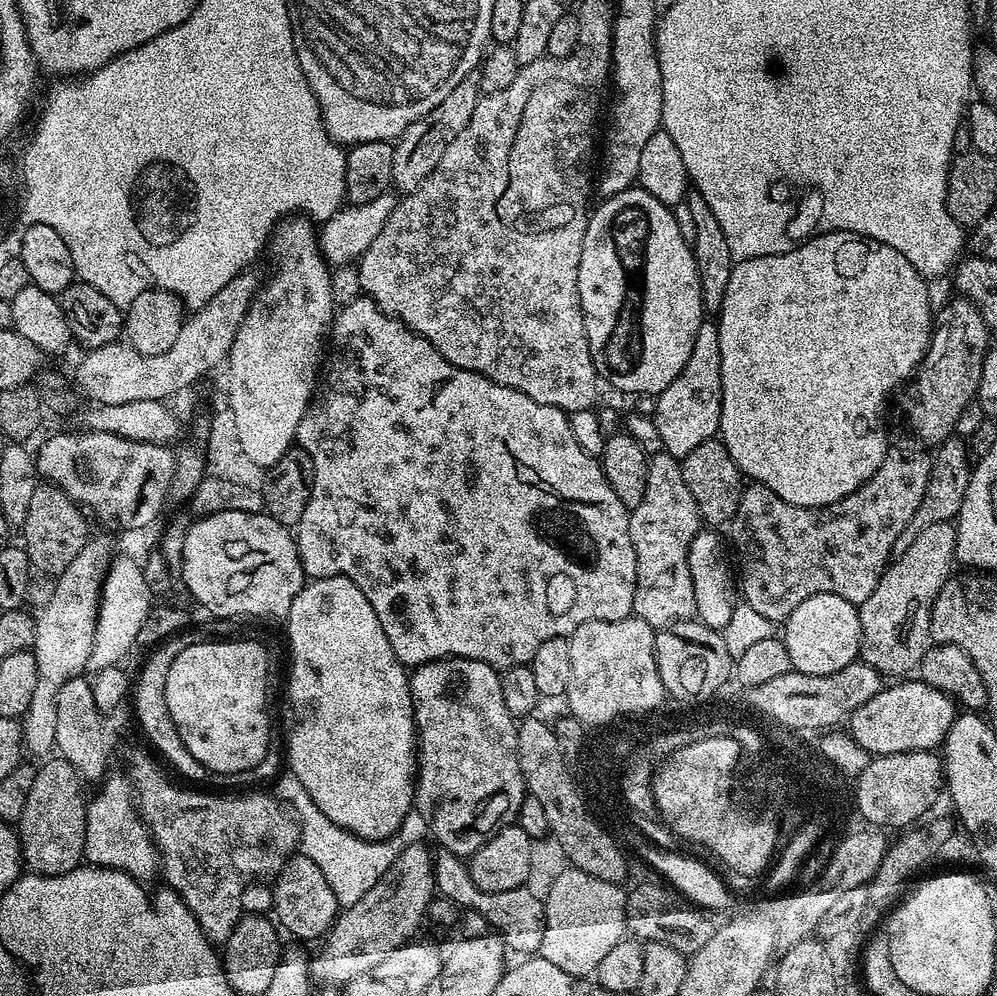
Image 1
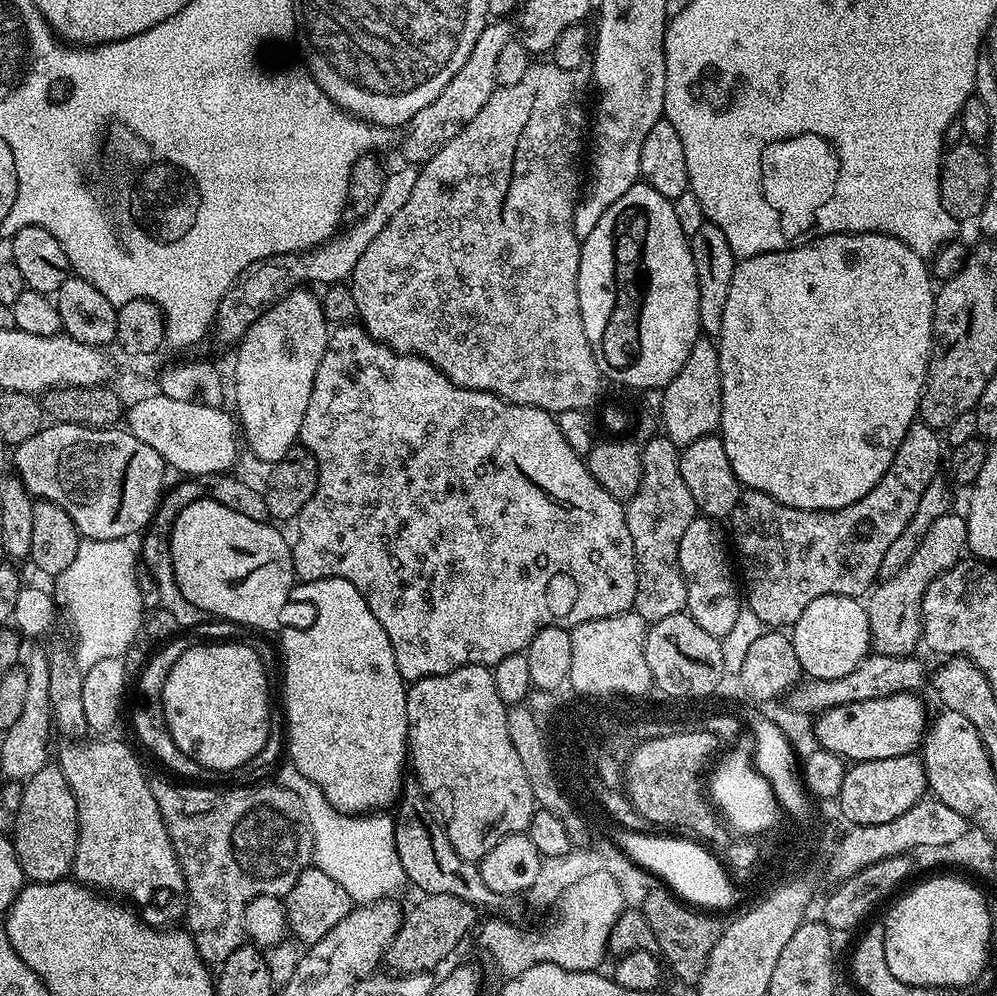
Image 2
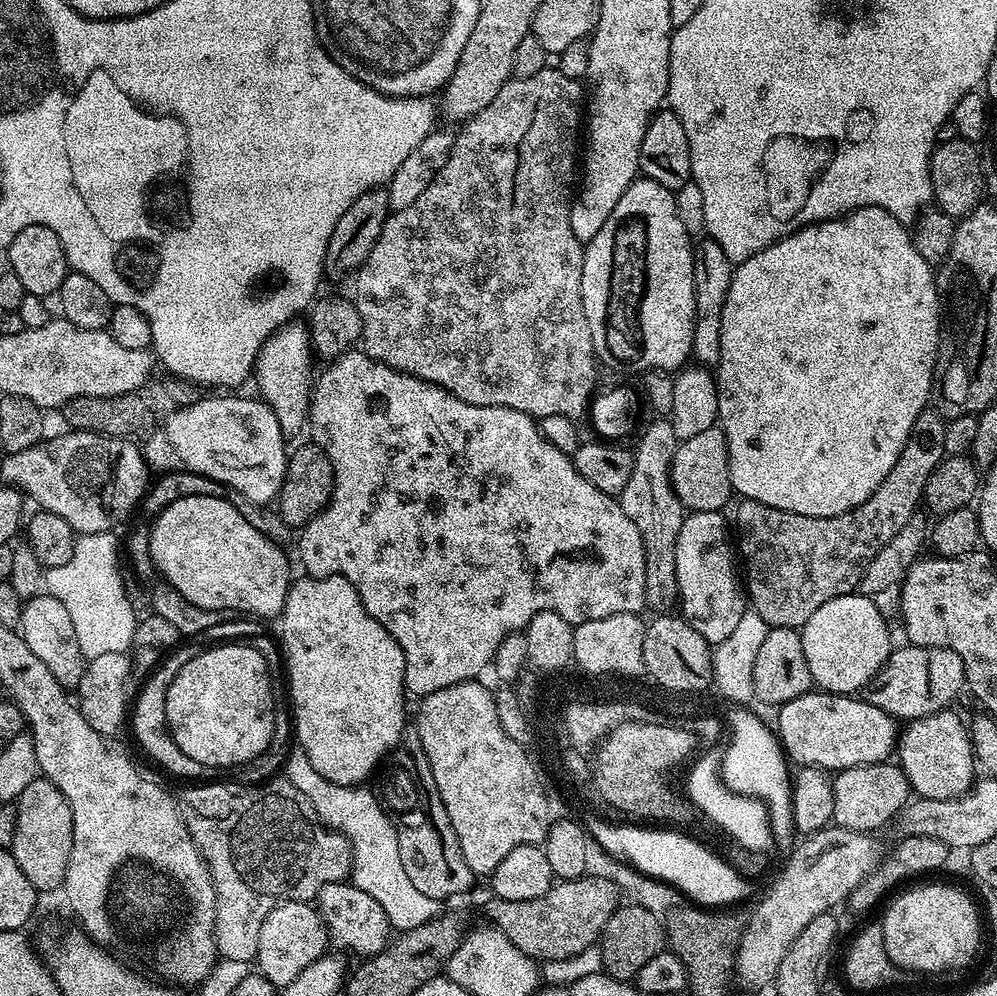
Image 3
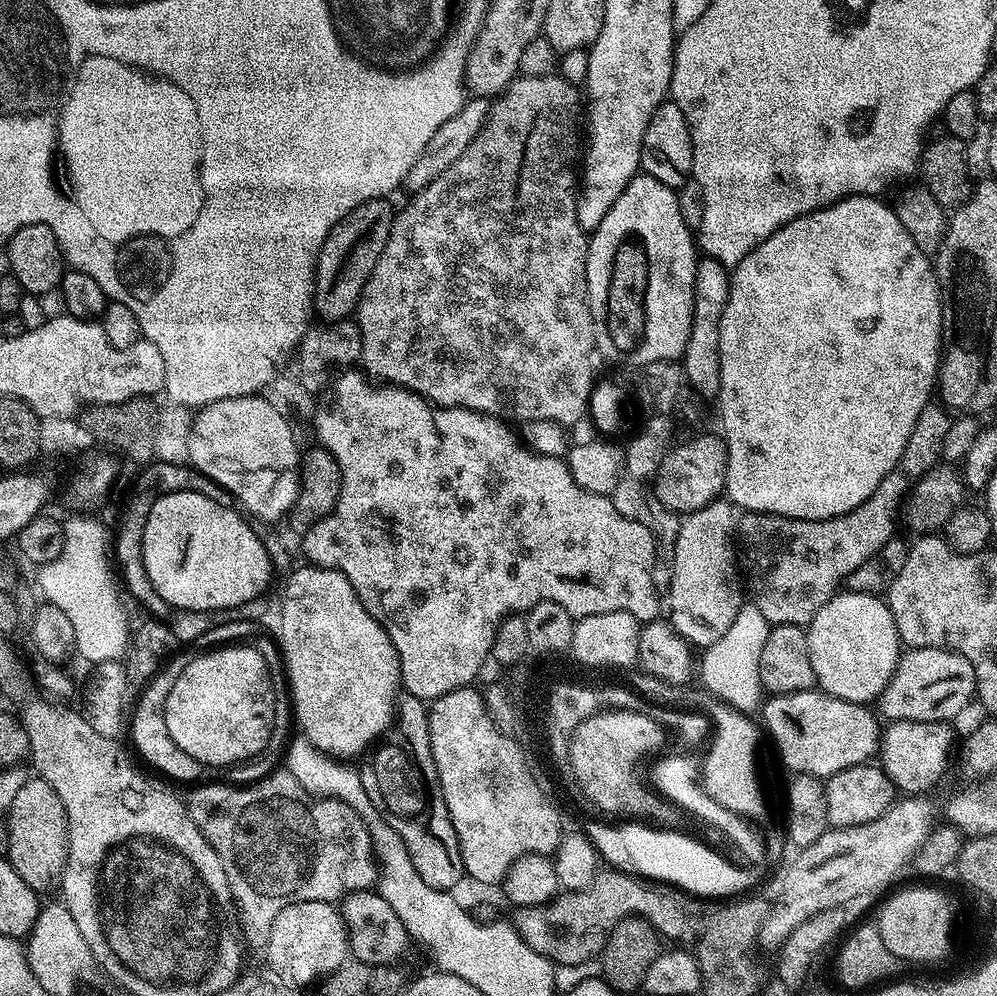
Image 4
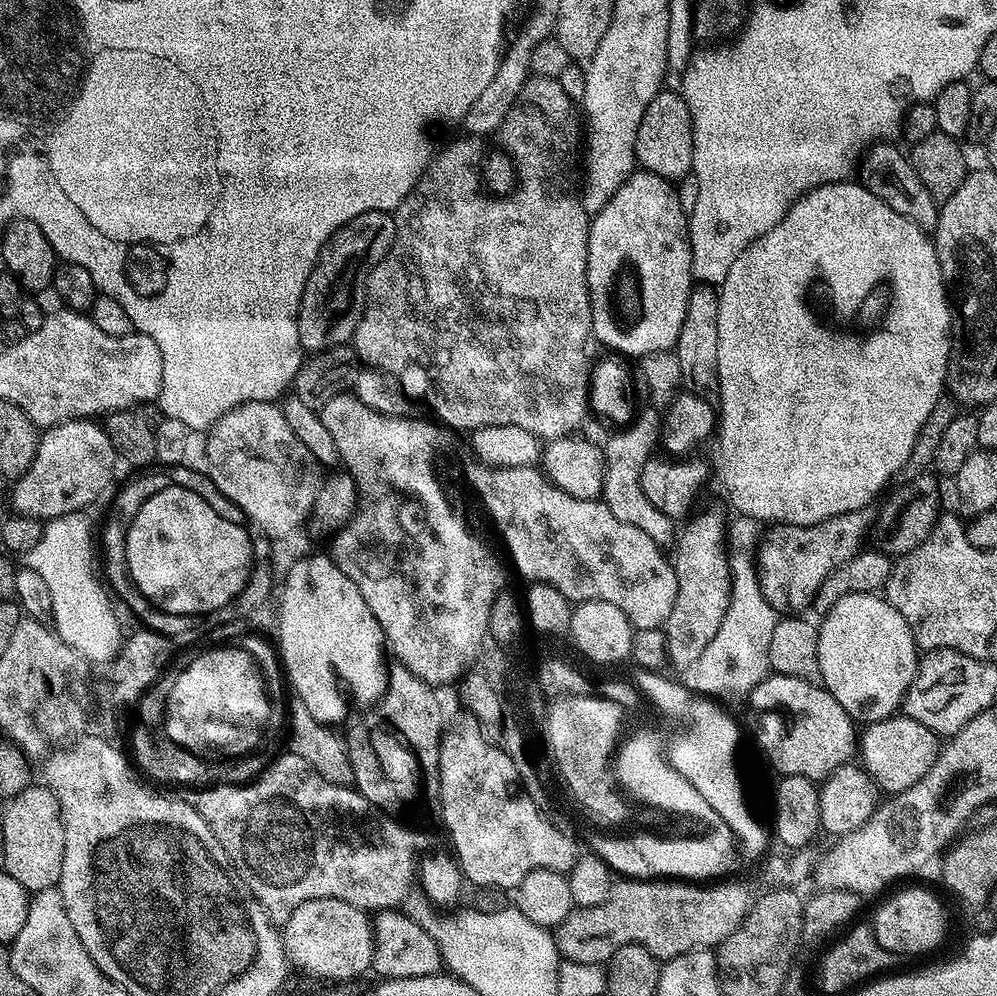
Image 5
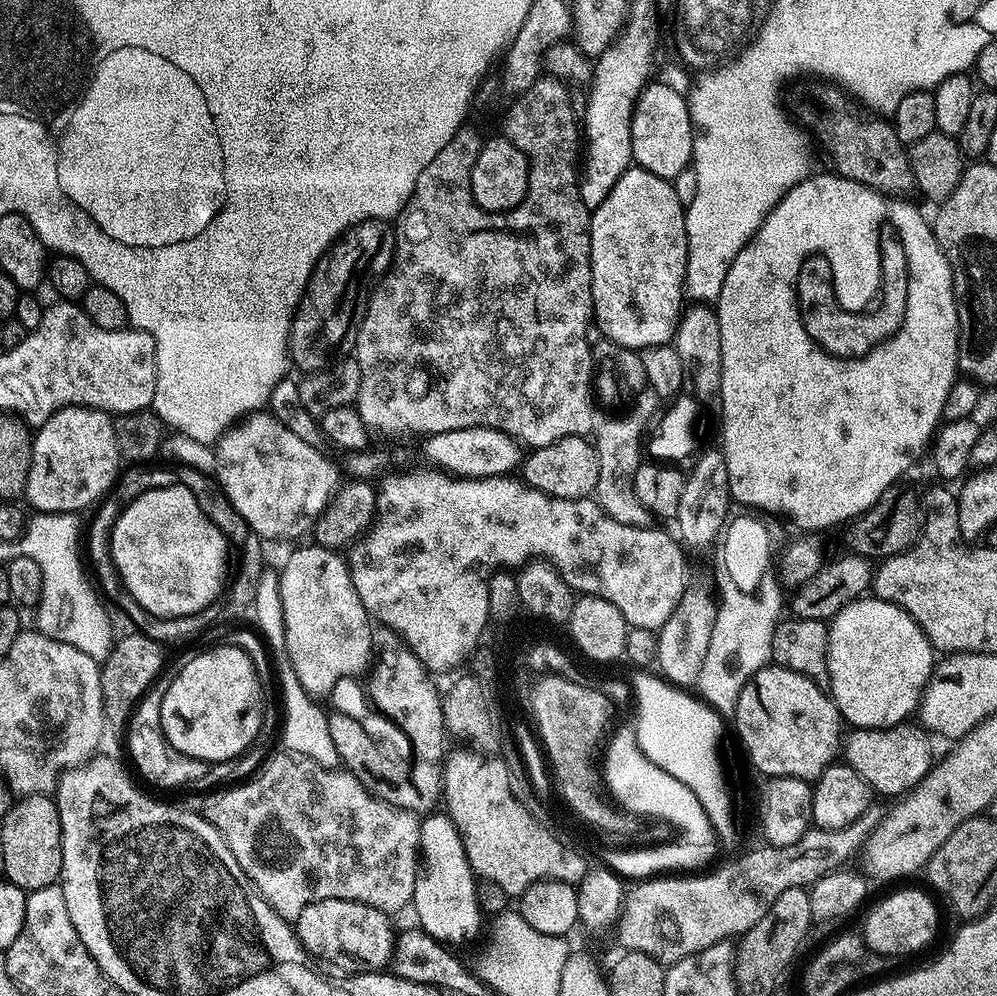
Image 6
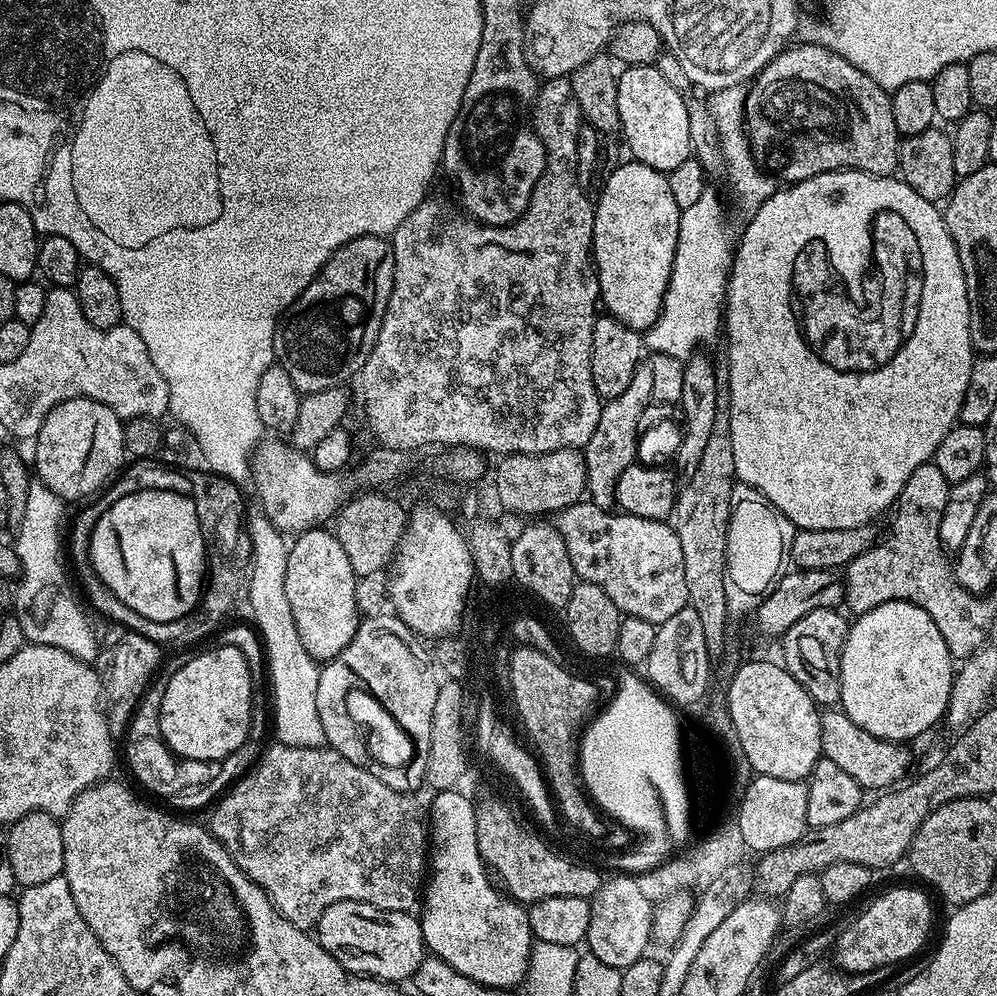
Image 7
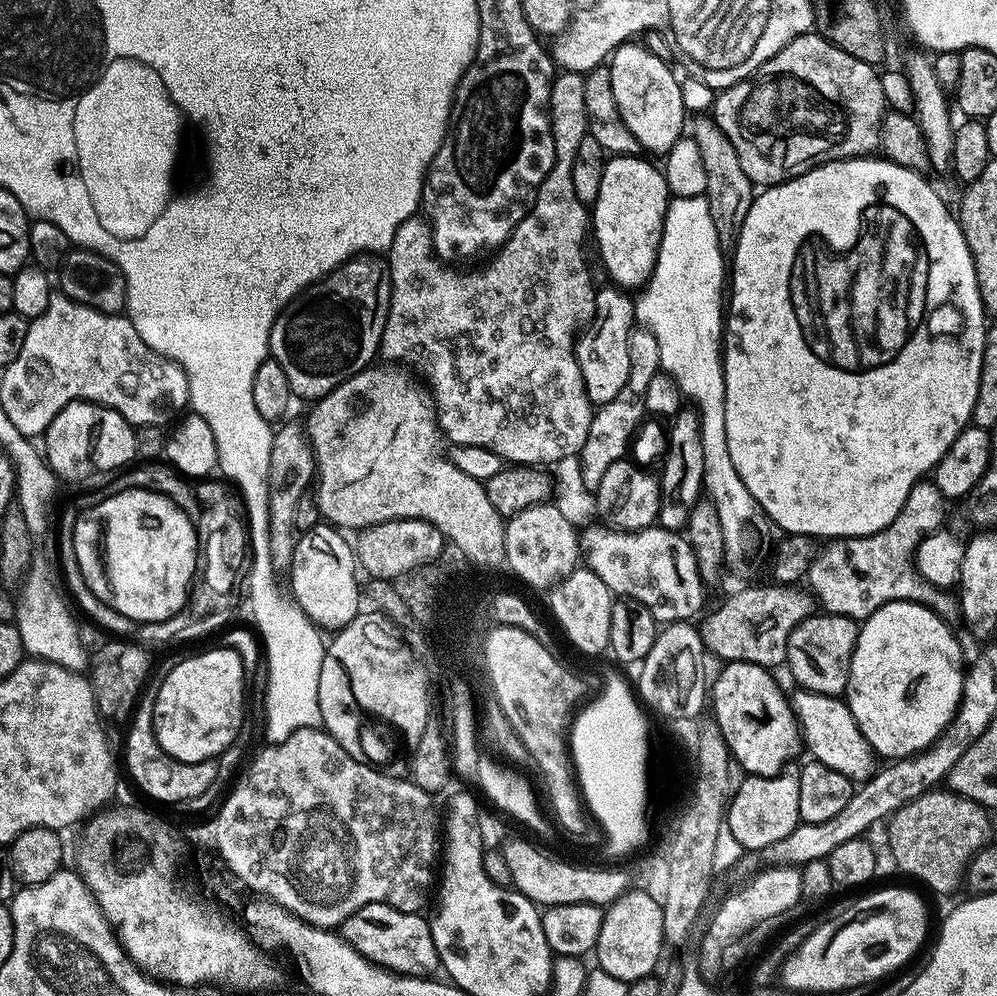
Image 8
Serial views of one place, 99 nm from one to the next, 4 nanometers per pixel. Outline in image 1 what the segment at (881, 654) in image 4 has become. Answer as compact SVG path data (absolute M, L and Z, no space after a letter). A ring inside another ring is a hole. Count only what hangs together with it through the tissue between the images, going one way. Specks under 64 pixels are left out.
M814 594L783 621L782 639L790 650L793 669L802 674L834 674L860 654L860 614L857 605L838 598L838 594Z

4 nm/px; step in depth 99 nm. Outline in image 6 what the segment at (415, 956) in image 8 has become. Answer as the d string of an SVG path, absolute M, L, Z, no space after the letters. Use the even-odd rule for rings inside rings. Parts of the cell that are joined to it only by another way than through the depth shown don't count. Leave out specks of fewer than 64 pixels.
M330 898L314 902L302 910L294 922L296 937L309 956L317 961L329 960L337 964L340 970L359 970L362 972L379 972L387 969L392 963L396 947L396 936L392 932L389 913L374 906L359 904L353 900Z

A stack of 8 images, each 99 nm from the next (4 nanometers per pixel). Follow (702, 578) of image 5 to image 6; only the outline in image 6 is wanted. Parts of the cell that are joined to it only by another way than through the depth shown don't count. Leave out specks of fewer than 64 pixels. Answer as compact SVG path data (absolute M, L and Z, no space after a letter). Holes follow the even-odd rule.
M685 591L674 614L658 629L656 664L661 677L677 686L695 685L702 674L702 661L706 659L706 646L710 646L710 630L714 630L717 601L704 592Z

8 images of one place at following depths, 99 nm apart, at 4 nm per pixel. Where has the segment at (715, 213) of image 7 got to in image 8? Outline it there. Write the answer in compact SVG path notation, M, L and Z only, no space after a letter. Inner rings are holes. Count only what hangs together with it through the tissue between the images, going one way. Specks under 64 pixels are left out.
M704 202L696 206L694 212L672 210L672 232L662 234L652 276L634 303L637 321L658 340L661 369L674 378L681 397L688 399L689 396L694 400L692 402L700 414L707 475L730 480L734 473L730 446L726 446L726 386L722 355L726 314L721 303L726 267L716 245L714 224L704 224L708 208Z

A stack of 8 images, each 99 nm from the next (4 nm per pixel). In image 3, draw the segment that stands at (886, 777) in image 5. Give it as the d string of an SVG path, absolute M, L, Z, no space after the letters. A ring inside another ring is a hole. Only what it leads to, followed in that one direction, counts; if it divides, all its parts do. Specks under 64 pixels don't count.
M956 710L907 721L898 736L898 756L899 752L898 763L906 774L909 789L921 800L958 798L972 787L978 772L969 725L960 721Z

